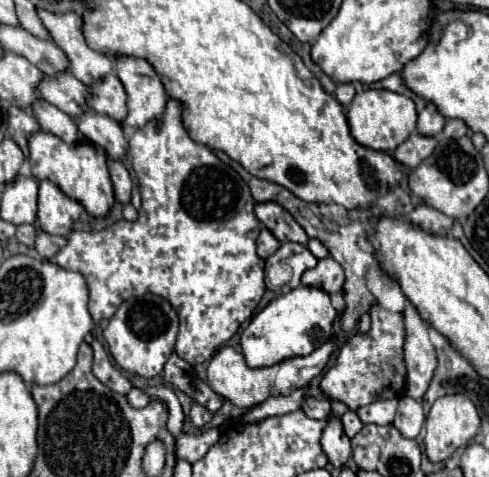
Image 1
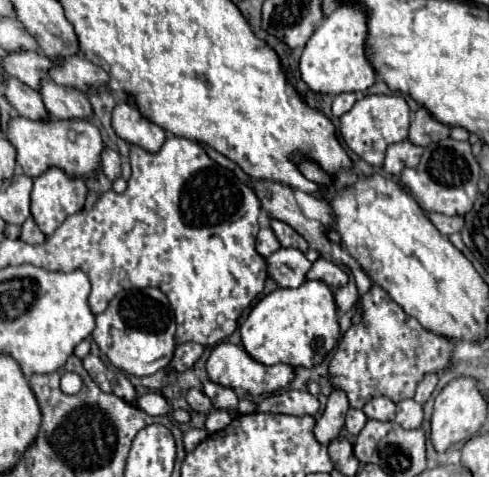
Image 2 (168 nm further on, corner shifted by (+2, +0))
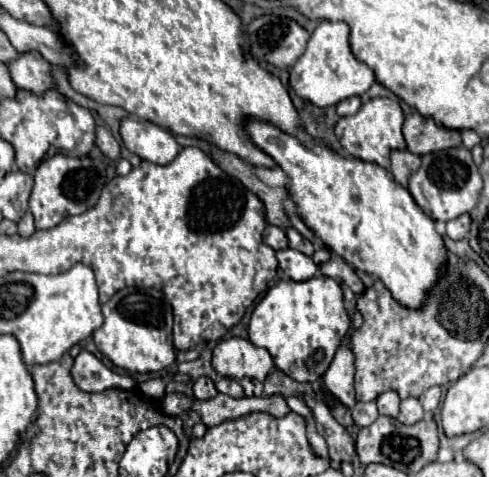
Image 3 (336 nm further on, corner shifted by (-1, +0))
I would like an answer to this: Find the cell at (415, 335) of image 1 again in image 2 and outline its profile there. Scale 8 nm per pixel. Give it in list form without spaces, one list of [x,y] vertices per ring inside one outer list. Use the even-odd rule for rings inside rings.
[[[425,375],[425,379],[419,383],[417,393],[415,393],[415,397],[413,397],[413,399],[415,399],[417,403],[425,405],[425,401],[433,395],[435,387],[437,387],[437,375]]]

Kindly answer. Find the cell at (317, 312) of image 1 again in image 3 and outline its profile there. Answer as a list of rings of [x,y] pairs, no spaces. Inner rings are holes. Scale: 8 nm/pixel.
[[[320,275],[318,279],[312,277],[300,283],[292,279],[278,281],[254,307],[248,335],[256,347],[268,349],[280,371],[300,383],[308,383],[326,373],[348,327],[350,319],[344,309],[340,285],[334,279]]]

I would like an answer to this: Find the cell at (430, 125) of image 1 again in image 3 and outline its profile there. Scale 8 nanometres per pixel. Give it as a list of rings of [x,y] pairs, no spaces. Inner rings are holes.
[[[412,113],[406,119],[404,139],[408,143],[408,149],[416,155],[426,155],[432,151],[442,151],[462,145],[460,131],[436,125],[434,119],[424,117],[420,113]]]

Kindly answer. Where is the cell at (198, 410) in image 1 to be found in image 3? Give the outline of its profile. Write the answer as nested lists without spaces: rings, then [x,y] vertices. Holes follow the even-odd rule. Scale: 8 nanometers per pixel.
[[[200,377],[198,381],[194,381],[192,391],[194,391],[194,397],[200,399],[200,401],[206,401],[206,399],[212,399],[212,397],[218,395],[214,383],[208,377]]]

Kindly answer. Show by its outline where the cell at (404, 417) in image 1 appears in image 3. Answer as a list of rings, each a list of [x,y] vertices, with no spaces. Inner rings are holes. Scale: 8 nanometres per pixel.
[[[410,397],[410,399],[404,399],[400,403],[400,415],[396,419],[400,423],[404,423],[404,425],[414,425],[416,421],[422,421],[424,417],[426,417],[426,413],[424,413],[420,401],[414,399],[414,397]]]

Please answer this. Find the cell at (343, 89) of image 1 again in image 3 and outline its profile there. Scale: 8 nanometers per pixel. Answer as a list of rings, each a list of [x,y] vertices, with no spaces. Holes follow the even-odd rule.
[[[348,97],[348,99],[344,99],[344,101],[340,101],[336,105],[336,109],[338,109],[338,115],[342,115],[342,117],[352,115],[352,113],[356,113],[360,109],[360,97]]]

